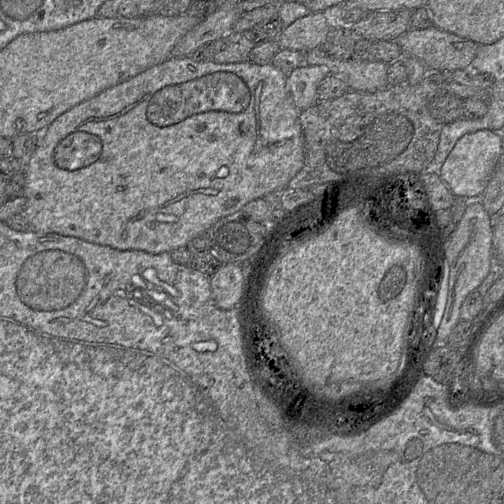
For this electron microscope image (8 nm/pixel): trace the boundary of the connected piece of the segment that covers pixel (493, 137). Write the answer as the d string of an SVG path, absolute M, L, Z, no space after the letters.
M478 130L462 136L445 159L439 176L455 197L478 197L486 188L502 159L502 138L499 132Z

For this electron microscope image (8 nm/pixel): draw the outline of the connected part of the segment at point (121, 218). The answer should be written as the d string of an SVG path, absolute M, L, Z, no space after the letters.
M190 56L170 57L67 110L47 127L39 146L23 164L25 183L22 193L26 197L24 214L33 232L57 233L118 250L159 254L186 245L219 219L240 211L248 202L275 190L285 189L304 165L304 137L300 124L302 110L293 101L288 74L273 64L258 65L249 60L216 63L197 61Z

